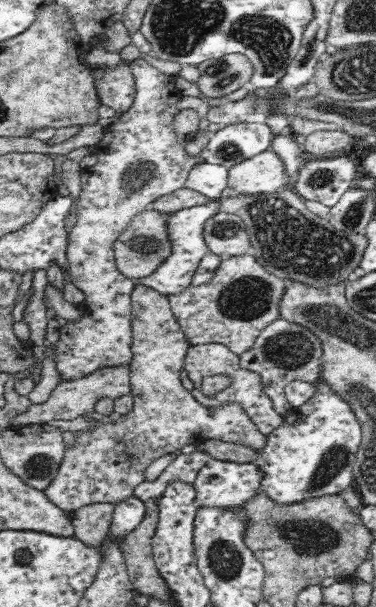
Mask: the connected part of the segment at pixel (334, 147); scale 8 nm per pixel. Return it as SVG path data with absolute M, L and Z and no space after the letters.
M342 130L334 131L315 131L312 135L307 136L303 149L307 155L335 155L335 153L345 153L356 146L357 141L347 132Z

